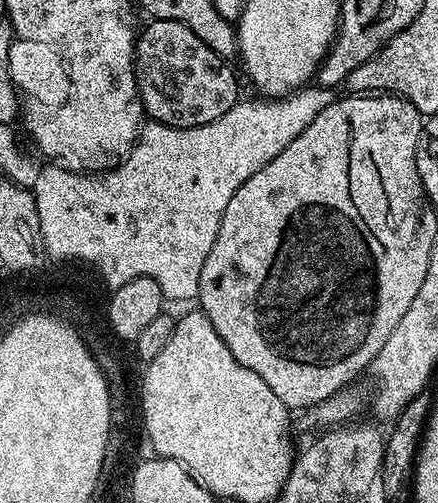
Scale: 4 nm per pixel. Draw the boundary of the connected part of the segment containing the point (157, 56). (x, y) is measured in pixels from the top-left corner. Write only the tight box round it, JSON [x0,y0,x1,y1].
[136,20,240,129]

